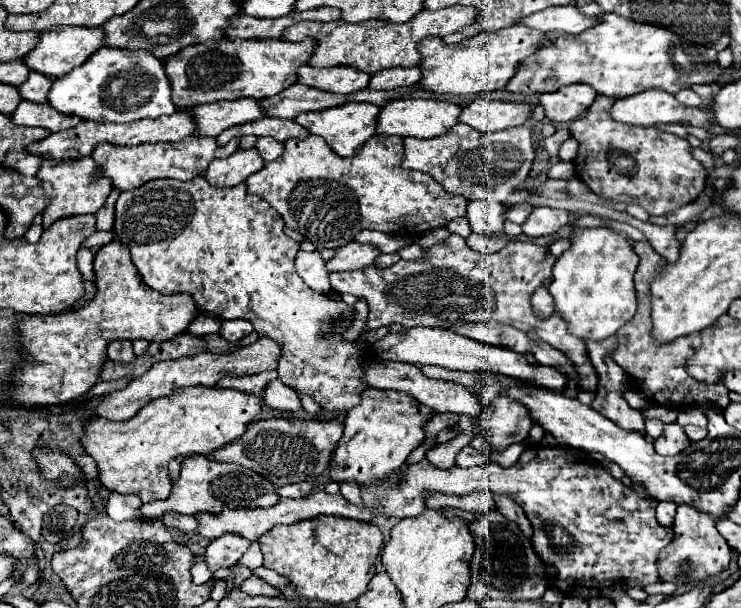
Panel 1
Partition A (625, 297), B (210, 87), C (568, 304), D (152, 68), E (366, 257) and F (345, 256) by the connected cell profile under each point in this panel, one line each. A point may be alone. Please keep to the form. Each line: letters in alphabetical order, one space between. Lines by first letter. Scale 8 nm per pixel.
A C
B
D
E F

